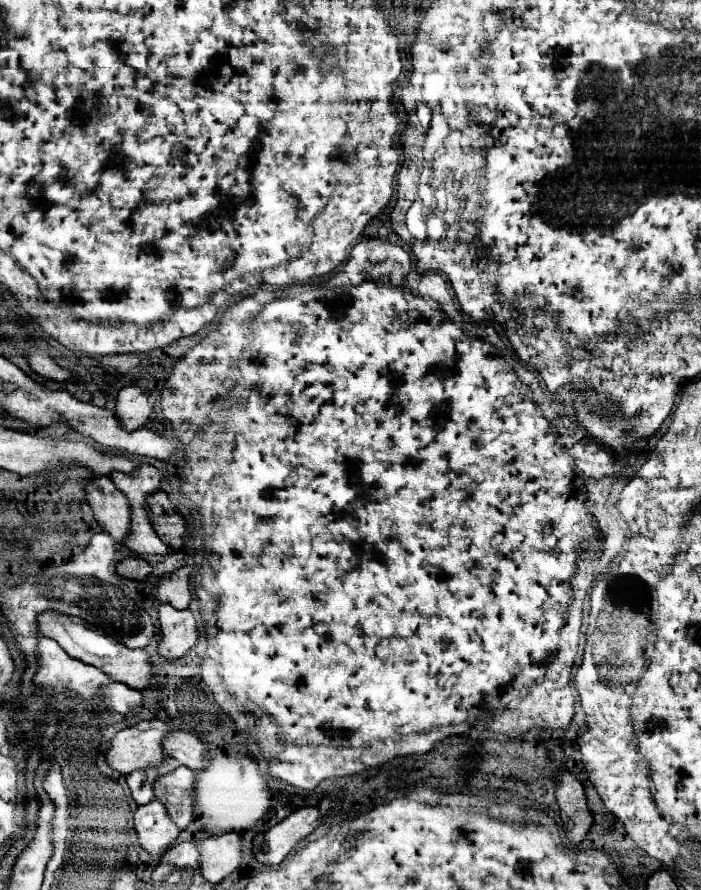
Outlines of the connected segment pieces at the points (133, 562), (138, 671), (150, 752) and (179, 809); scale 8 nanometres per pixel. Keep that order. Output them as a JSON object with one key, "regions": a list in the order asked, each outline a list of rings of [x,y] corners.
{"regions":[[[[127,557],[117,565],[117,573],[131,581],[147,581],[151,573],[151,565],[141,557]]],[[[45,611],[45,613],[39,615],[39,631],[45,637],[55,639],[65,649],[65,653],[69,653],[71,657],[105,671],[113,681],[121,681],[127,687],[133,687],[135,691],[143,691],[143,689],[149,689],[153,685],[155,673],[153,673],[151,665],[147,663],[149,653],[145,649],[137,649],[137,651],[127,649],[121,641],[113,639],[111,635],[107,635],[97,625],[91,625],[91,623],[87,623],[83,619],[69,617],[69,615],[63,615],[63,613]]],[[[141,721],[115,735],[107,753],[107,763],[119,773],[159,767],[165,759],[163,739],[171,733],[165,721]]],[[[179,767],[169,775],[161,775],[153,785],[155,797],[165,803],[169,815],[177,823],[179,829],[185,829],[193,819],[195,809],[195,773],[187,767]]]]}

